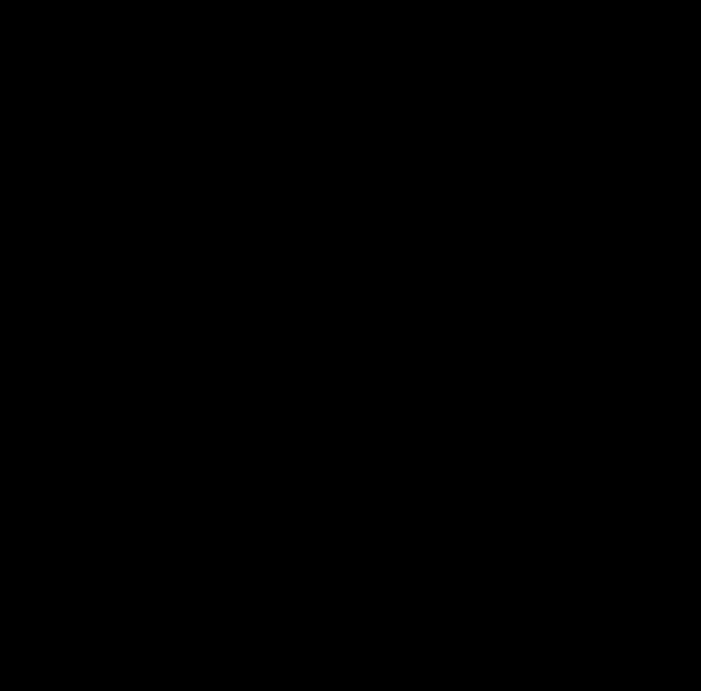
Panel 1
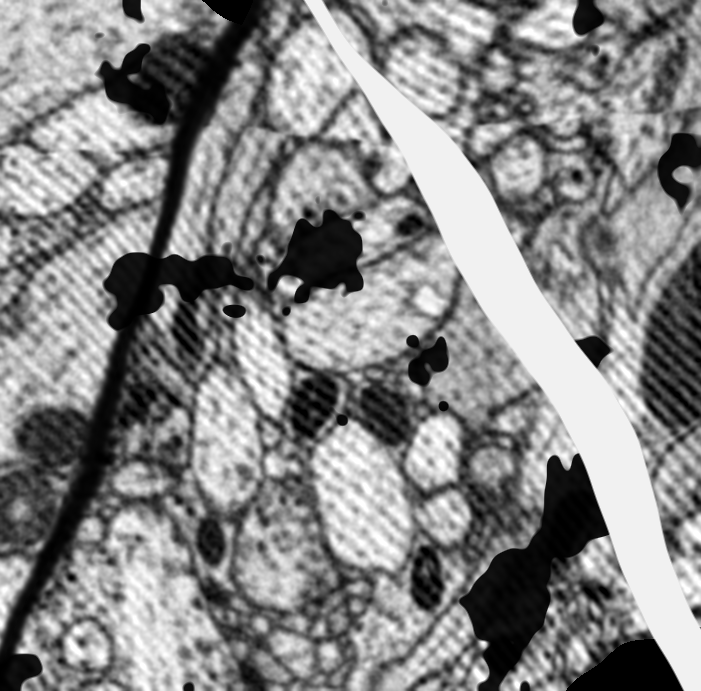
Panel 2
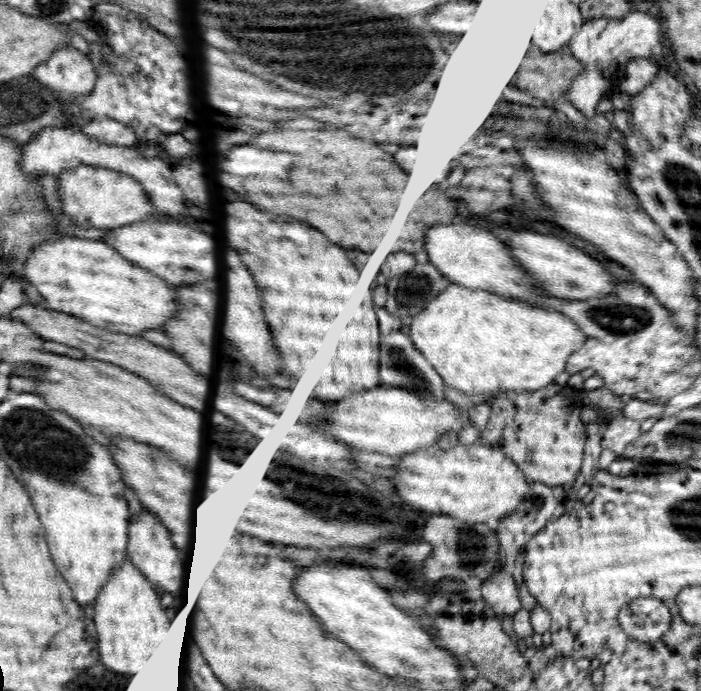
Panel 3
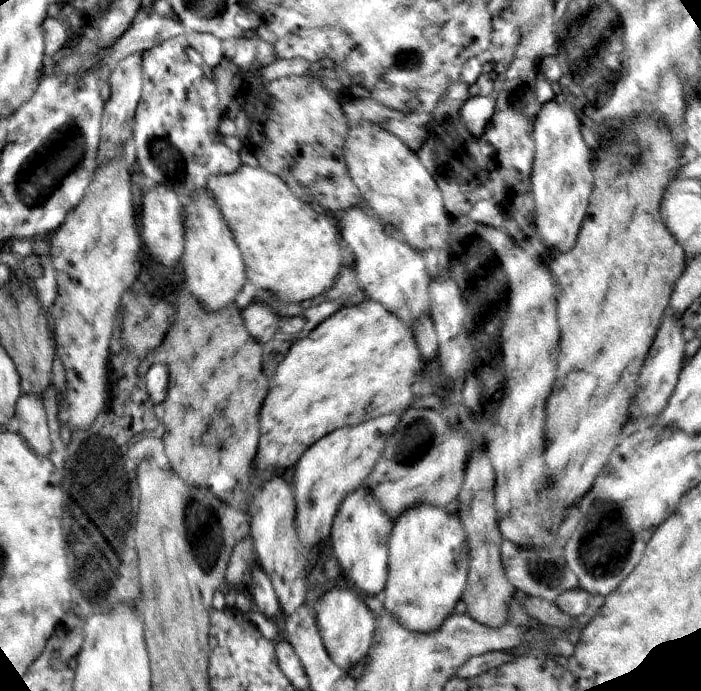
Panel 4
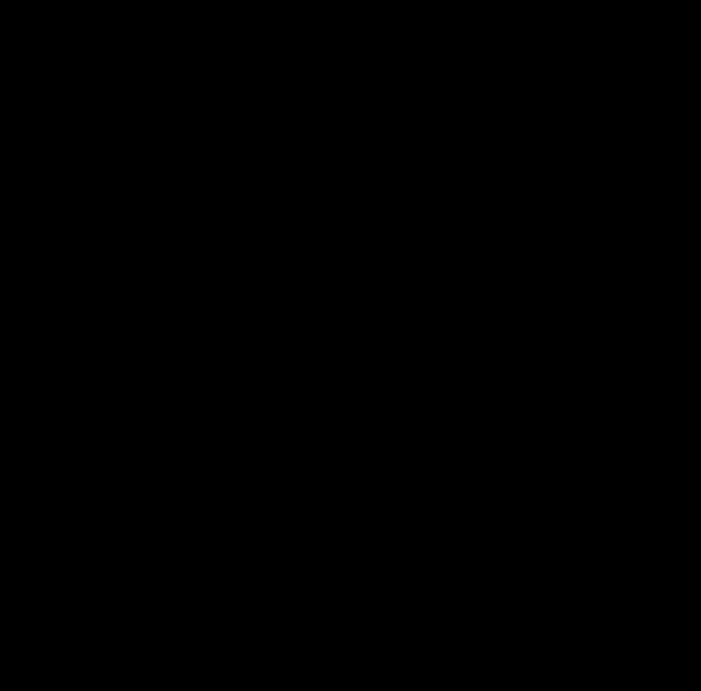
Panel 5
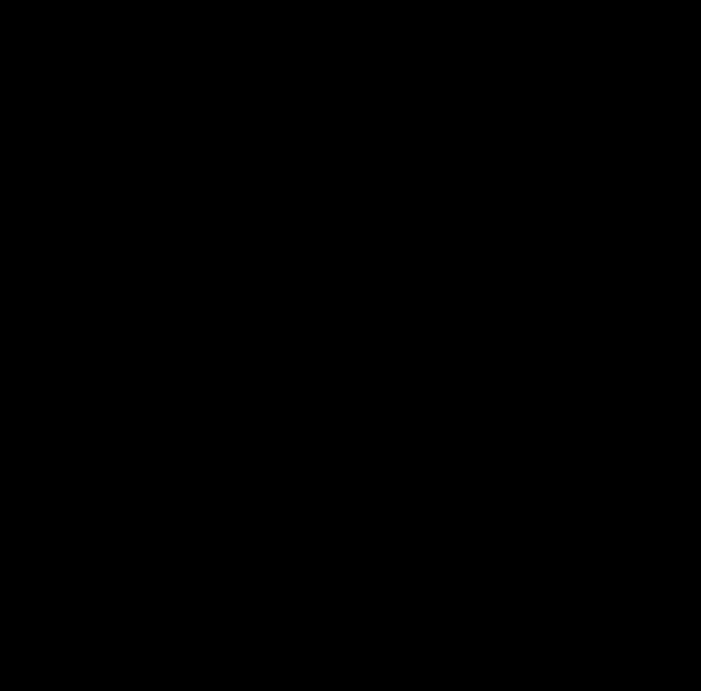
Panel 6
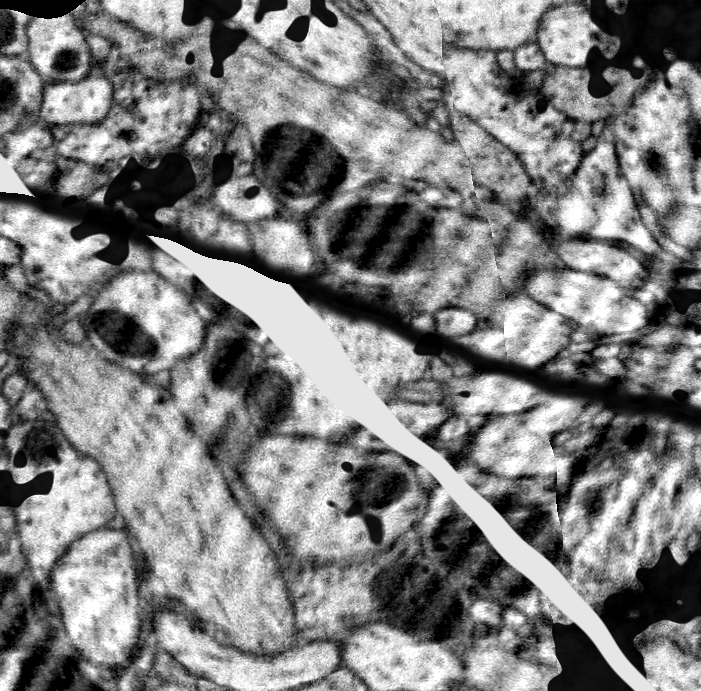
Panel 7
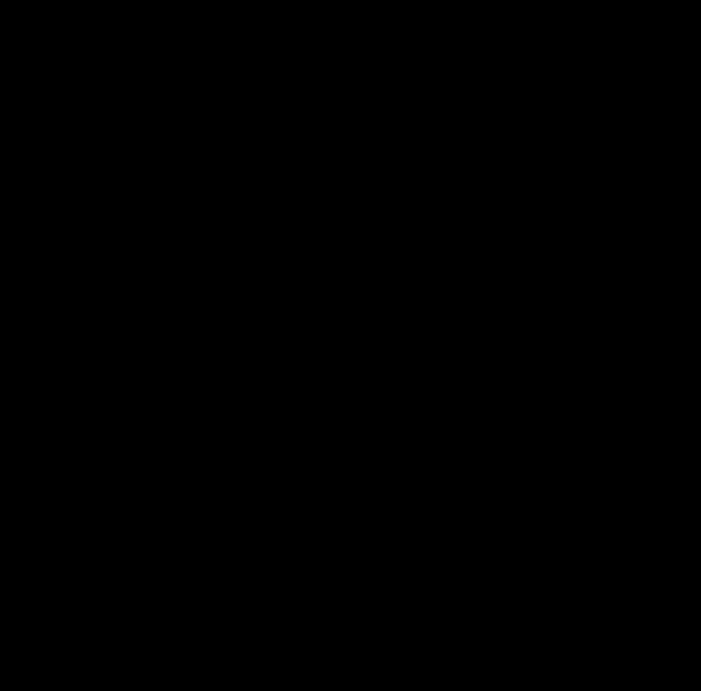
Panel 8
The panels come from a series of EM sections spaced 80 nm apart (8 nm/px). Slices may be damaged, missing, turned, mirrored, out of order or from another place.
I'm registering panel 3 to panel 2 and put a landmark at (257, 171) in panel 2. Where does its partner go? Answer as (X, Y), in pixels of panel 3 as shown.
(192, 380)

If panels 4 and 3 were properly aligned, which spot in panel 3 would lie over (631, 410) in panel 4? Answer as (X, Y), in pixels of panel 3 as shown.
(153, 525)

